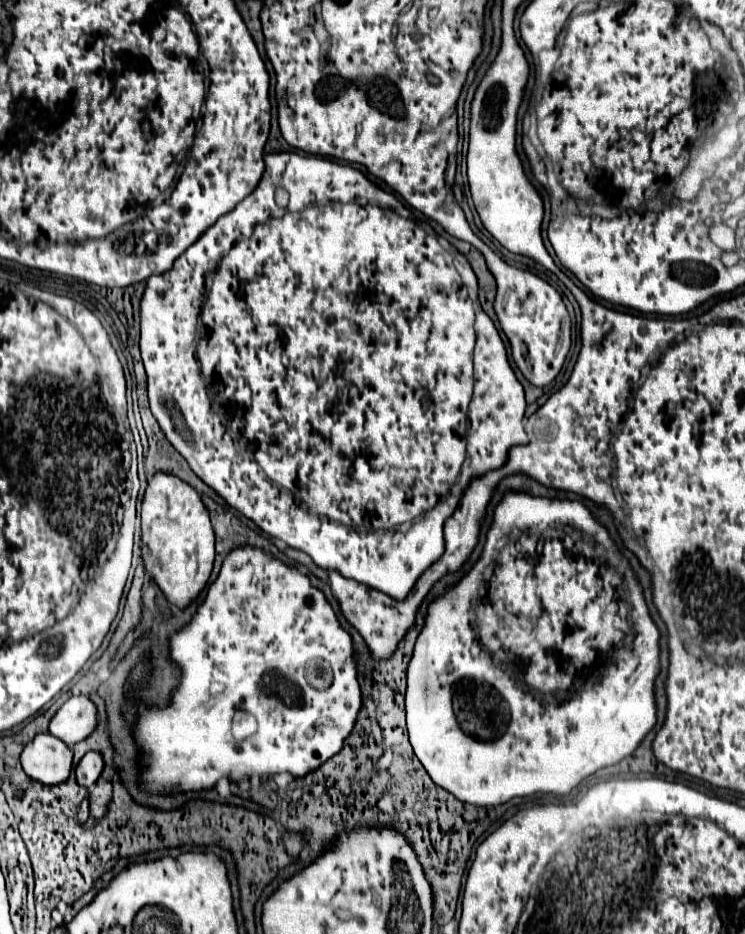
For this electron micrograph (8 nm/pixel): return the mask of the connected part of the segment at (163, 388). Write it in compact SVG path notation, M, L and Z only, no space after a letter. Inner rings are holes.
M296 152L264 154L264 164L266 164L264 174L252 194L248 194L240 204L236 204L228 214L220 216L214 226L210 226L180 258L176 258L172 270L150 276L146 280L146 290L140 300L140 342L138 344L140 344L140 356L144 362L146 378L148 378L150 410L158 420L162 432L166 434L168 442L184 456L192 472L204 484L208 484L218 496L222 496L228 506L238 510L242 516L250 518L260 530L286 542L290 548L306 552L314 560L314 564L324 570L336 570L344 578L356 580L372 590L380 590L394 600L404 600L414 588L414 584L418 582L418 578L422 576L422 572L428 570L434 562L438 562L438 558L444 554L444 536L440 532L430 532L430 536L426 532L426 536L424 534L420 536L418 526L424 514L432 506L438 506L448 498L448 502L444 502L444 514L448 514L450 518L458 506L458 498L462 498L470 480L502 468L508 460L508 452L512 446L528 444L528 436L524 432L524 410L526 410L524 388L508 364L506 348L494 322L479 304L478 278L464 254L454 250L452 252L454 264L452 264L452 256L440 246L440 242L434 236L426 234L414 220L404 218L406 211L411 209L399 202L400 200L393 193L386 192L378 188L374 182L370 182L364 176L364 172L360 172L358 168L352 168L348 164L338 164L328 158L302 156ZM278 186L284 186L290 194L288 208L280 208L274 202L274 190ZM208 266L216 270L212 272L212 286L210 286L210 292L206 294L204 270L208 270ZM198 314L202 324L200 330L196 330ZM472 350L474 350L474 394L472 394ZM342 386L346 388L344 394L340 392ZM174 406L180 408L182 412L184 424L180 426L172 420ZM466 422L468 422L468 458L466 458L464 434L460 434ZM368 514L370 518L364 526L364 520ZM404 522L414 522L408 532L394 530ZM378 532L390 532L390 542L380 542Z

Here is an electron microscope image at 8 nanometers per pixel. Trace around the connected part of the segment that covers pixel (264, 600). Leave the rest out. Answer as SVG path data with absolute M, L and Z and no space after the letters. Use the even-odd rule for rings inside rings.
M250 546L230 554L220 578L210 586L206 600L200 604L198 614L182 632L172 636L172 660L182 670L180 686L172 694L172 702L164 710L140 704L140 718L134 728L136 742L144 752L142 782L150 792L212 788L224 776L234 782L244 774L248 778L280 772L304 776L308 770L316 770L320 762L332 758L332 754L338 754L362 706L352 638L340 626L324 594L296 568L288 568L280 560ZM312 658L328 660L332 668L330 688L316 690L306 682L304 666ZM238 710L254 714L258 722L256 734L242 742L232 736L232 718Z

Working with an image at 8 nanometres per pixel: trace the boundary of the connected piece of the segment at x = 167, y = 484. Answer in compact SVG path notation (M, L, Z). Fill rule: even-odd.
M164 472L148 478L148 488L142 500L142 544L144 568L166 600L178 608L190 606L204 590L216 556L208 510L190 484Z

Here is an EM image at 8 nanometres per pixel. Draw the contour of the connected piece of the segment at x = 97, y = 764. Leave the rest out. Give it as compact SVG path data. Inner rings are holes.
M88 752L80 764L76 766L76 780L80 786L90 788L102 774L104 768L104 758L100 752Z

